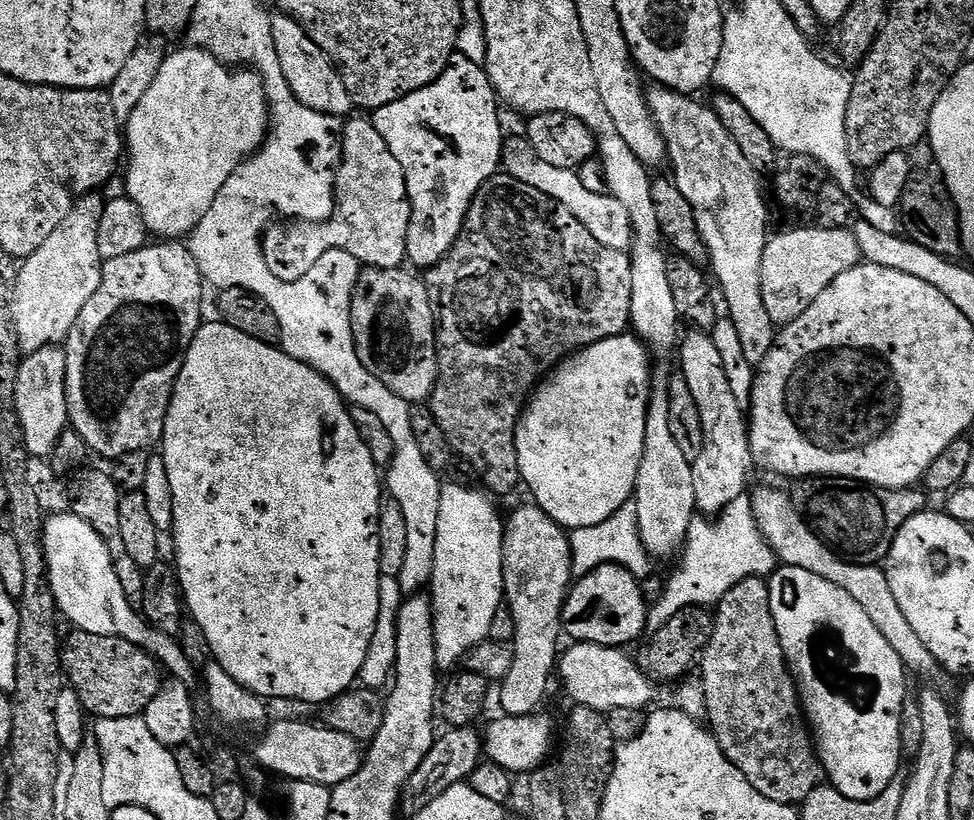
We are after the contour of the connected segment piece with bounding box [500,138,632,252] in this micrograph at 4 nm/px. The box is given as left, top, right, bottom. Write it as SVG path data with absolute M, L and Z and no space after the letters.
M526 138L505 139L500 163L510 178L526 182L526 186L534 186L534 190L542 190L542 194L546 194L557 204L566 206L566 210L570 210L570 214L574 214L574 218L578 218L578 222L582 222L582 226L586 226L586 230L590 230L590 234L594 234L594 238L598 238L602 246L619 252L631 249L632 223L622 202L618 202L618 198L611 194L594 194L586 190L579 181L576 170L558 170L558 166L549 166L544 159L538 158L538 154L534 154L534 146L530 146Z

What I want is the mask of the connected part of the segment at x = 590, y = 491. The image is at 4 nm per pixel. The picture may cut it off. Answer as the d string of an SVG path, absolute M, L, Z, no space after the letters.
M625 334L623 336L615 336L614 338L606 338L602 342L592 344L589 348L583 349L571 356L567 360L556 365L551 372L543 377L542 383L533 391L518 423L516 423L516 449L518 450L518 466L520 467L520 479L523 487L529 488L532 491L531 499L534 501L536 507L540 508L550 518L554 518L554 522L558 522L561 528L571 530L574 528L589 528L590 526L598 526L598 522L606 522L606 518L610 518L610 514L614 514L618 510L622 510L633 499L636 491L636 479L638 478L638 466L642 462L642 446L646 442L646 414L648 413L648 396L652 393L652 382L654 373L652 368L648 365L648 356L650 357L649 349L646 347L643 340L637 338L632 334Z

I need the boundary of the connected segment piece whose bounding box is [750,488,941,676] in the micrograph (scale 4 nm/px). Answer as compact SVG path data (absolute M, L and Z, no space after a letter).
M760 488L756 493L751 493L750 499L754 518L758 522L758 530L764 541L772 547L772 552L781 565L810 570L810 574L818 574L818 578L826 578L826 582L834 582L834 586L846 590L846 594L850 594L850 598L854 598L854 602L858 602L858 606L862 606L862 610L870 614L870 622L874 622L874 626L882 630L882 638L890 642L894 654L902 658L905 669L909 673L917 672L920 676L928 676L931 672L941 671L941 666L934 658L934 654L930 654L930 650L922 646L922 638L914 634L914 629L911 628L910 621L906 619L906 614L902 614L898 602L894 602L890 582L879 567L870 564L853 564L837 556L828 545L822 543L808 529L807 522L798 514L792 497L787 491L779 492L776 488Z

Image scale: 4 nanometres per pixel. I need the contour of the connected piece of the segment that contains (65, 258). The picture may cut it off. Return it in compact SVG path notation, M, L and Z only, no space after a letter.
M89 194L80 197L76 204L66 214L64 221L34 250L32 256L19 265L16 273L16 290L12 293L12 328L20 343L21 353L37 352L43 348L63 345L68 339L74 322L78 322L78 314L82 314L82 306L94 298L94 290L102 282L102 261L98 254L98 222L102 218L105 197L100 194Z

